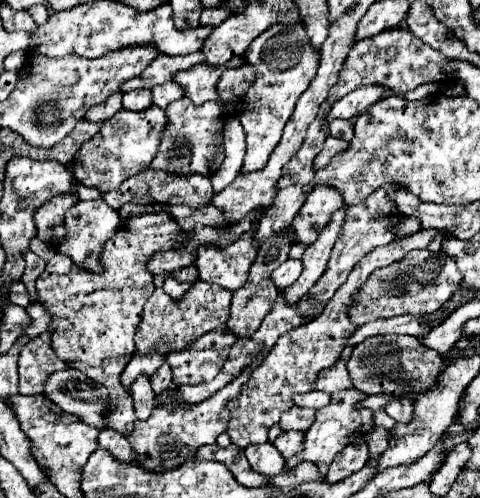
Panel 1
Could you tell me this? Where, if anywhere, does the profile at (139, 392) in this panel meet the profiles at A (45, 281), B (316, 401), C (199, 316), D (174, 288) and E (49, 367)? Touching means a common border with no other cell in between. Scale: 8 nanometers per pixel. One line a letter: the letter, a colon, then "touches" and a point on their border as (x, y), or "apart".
A: touches (132, 403)
B: apart
C: apart
D: apart
E: apart

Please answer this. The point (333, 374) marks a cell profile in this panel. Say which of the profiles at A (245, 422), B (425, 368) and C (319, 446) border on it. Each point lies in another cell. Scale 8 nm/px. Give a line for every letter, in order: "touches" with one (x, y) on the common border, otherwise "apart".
A: touches (324, 370)
B: touches (351, 379)
C: touches (341, 390)

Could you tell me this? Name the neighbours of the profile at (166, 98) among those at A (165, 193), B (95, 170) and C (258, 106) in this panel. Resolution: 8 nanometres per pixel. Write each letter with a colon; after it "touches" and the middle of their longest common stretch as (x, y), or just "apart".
A: apart
B: touches (159, 106)
C: apart

